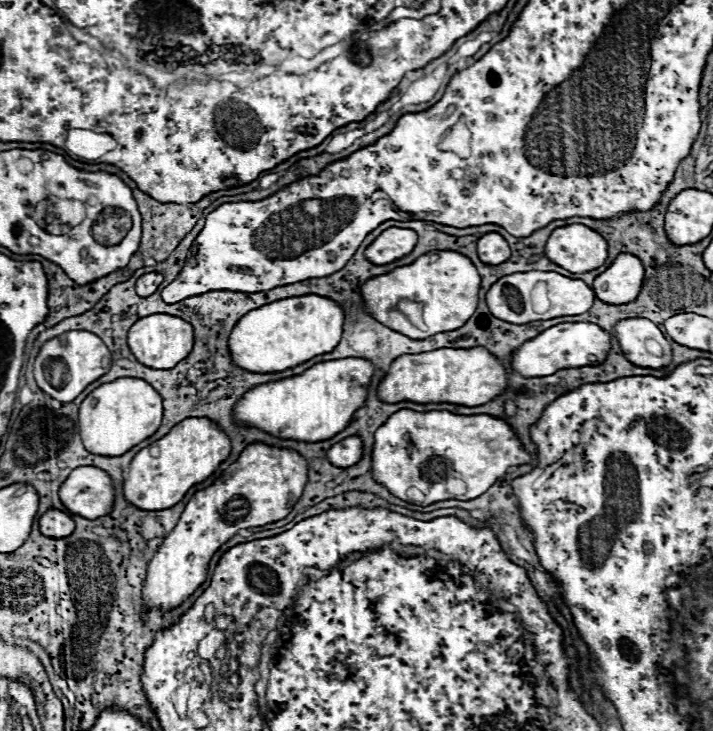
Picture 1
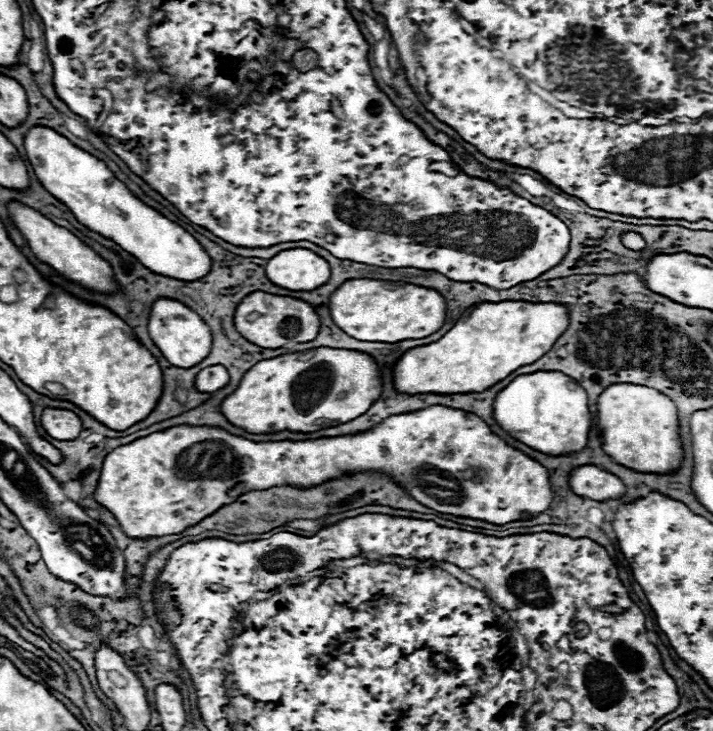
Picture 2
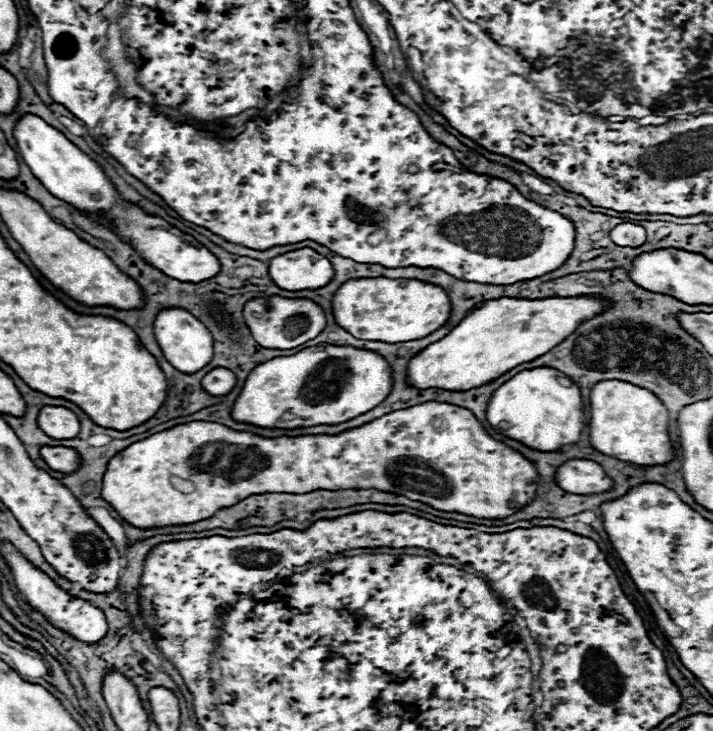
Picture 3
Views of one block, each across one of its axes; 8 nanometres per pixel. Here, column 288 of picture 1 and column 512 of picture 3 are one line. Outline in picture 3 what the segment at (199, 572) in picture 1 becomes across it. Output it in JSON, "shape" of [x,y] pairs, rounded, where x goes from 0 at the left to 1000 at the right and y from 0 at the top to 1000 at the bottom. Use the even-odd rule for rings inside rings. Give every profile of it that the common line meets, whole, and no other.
{"shape":[[[595,550],[567,561],[553,561],[502,585],[477,594],[432,594],[432,596],[390,596],[367,599],[353,591],[334,591],[306,577],[264,577],[238,588],[213,594],[205,602],[188,605],[154,629],[143,681],[191,722],[269,717],[295,709],[303,698],[320,695],[353,676],[373,673],[438,673],[438,670],[536,670],[595,687],[612,698],[645,700],[668,709],[710,709],[732,689],[741,689],[752,673],[755,646],[743,629],[710,607],[687,599],[668,569],[626,550]],[[238,654],[255,654],[275,662],[275,670],[261,676],[241,665]]]}

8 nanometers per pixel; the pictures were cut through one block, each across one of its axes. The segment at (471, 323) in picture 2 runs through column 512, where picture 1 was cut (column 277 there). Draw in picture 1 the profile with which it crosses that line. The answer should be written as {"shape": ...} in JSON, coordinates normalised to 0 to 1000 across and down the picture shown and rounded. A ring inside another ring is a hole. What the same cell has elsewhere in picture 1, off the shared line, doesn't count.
{"shape":[[[443,402],[412,405],[365,419],[339,432],[323,457],[320,473],[334,503],[348,509],[396,509],[424,498],[424,473],[429,473],[429,490],[466,482],[477,468],[480,443],[482,424],[468,410]]]}

